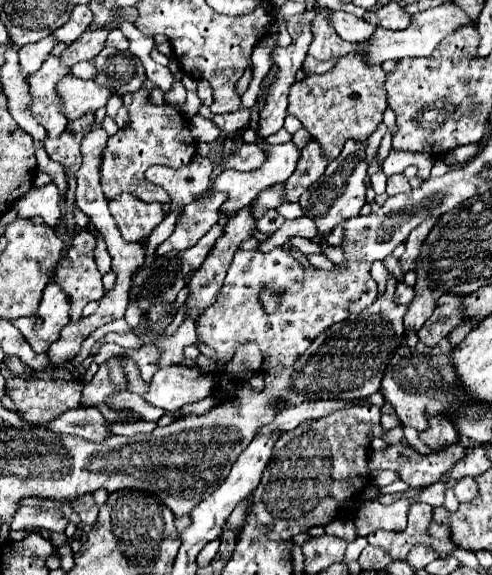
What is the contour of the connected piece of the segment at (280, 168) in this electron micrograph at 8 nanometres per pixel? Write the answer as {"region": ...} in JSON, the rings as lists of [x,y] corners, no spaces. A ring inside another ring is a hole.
{"region":[[[260,142],[260,148],[264,150],[264,156],[266,156],[266,160],[264,160],[264,164],[262,164],[260,168],[250,170],[250,172],[224,170],[224,172],[220,172],[218,178],[214,180],[214,184],[212,184],[210,190],[212,190],[212,192],[214,192],[214,190],[220,190],[220,192],[226,192],[226,194],[230,196],[228,202],[224,202],[224,206],[222,206],[222,210],[226,210],[226,216],[220,218],[220,224],[224,224],[228,218],[236,216],[236,212],[238,212],[242,206],[248,206],[248,204],[258,196],[260,190],[270,188],[270,186],[274,186],[274,184],[284,184],[284,182],[292,176],[292,172],[296,170],[296,162],[298,162],[298,158],[300,158],[300,148],[294,146],[294,142],[276,144],[276,146],[266,144],[266,142]]]}

